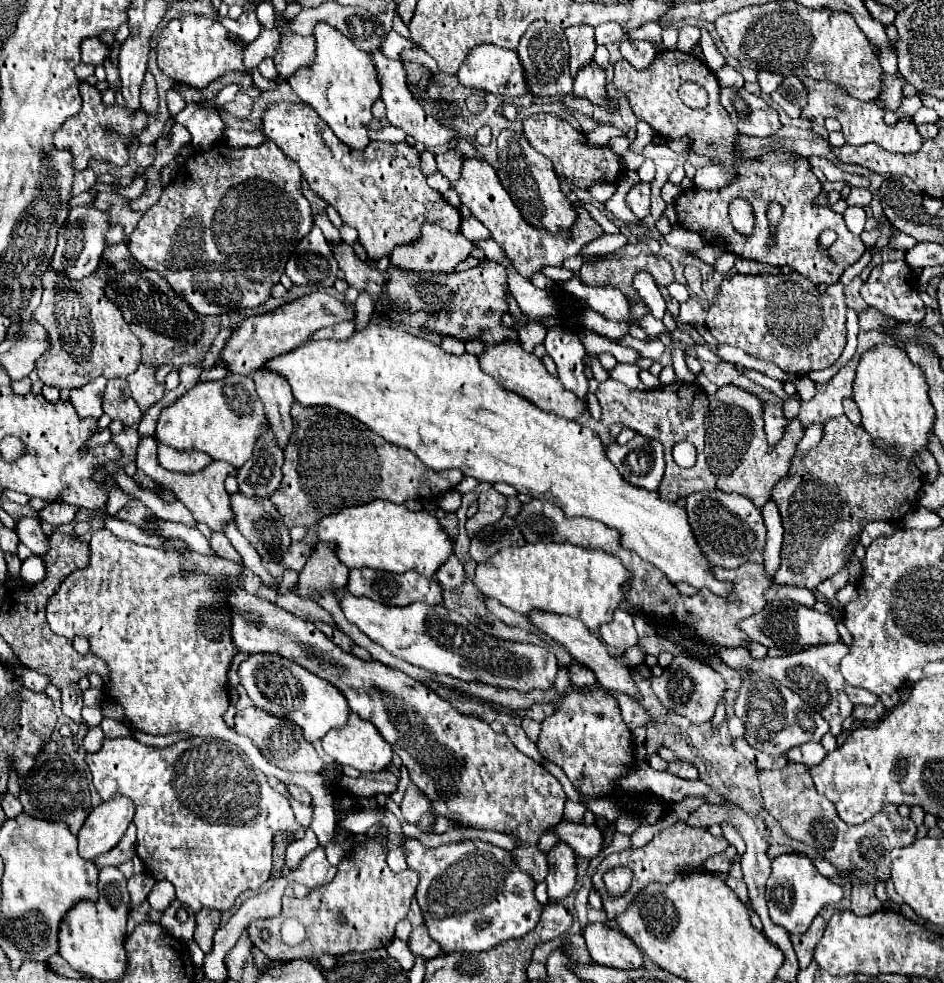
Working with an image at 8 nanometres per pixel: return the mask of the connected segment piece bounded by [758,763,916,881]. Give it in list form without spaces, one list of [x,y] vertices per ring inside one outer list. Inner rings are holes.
[[[788,763],[788,767],[784,767],[784,769],[760,771],[758,777],[760,777],[760,787],[762,787],[764,807],[780,823],[784,833],[788,833],[796,841],[812,845],[820,855],[824,855],[828,861],[832,861],[842,873],[852,871],[852,869],[862,869],[862,871],[868,871],[868,873],[876,875],[880,881],[888,881],[890,879],[888,877],[888,871],[890,871],[890,851],[894,847],[906,847],[906,845],[914,843],[914,835],[916,835],[914,821],[910,817],[900,817],[900,813],[898,813],[898,809],[894,805],[886,805],[884,811],[876,813],[872,819],[864,821],[862,825],[848,825],[848,823],[844,823],[838,817],[834,803],[828,801],[826,797],[822,797],[814,789],[814,783],[810,781],[808,767],[804,767],[804,765]]]

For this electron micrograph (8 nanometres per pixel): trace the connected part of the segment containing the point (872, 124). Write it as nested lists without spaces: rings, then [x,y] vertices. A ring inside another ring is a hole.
[[[804,79],[804,85],[808,89],[808,105],[806,111],[802,111],[802,119],[816,119],[816,117],[836,117],[842,123],[842,133],[846,137],[848,145],[864,145],[864,143],[876,143],[888,151],[894,153],[916,153],[920,151],[924,139],[918,135],[916,127],[908,121],[908,117],[902,117],[898,125],[888,127],[884,123],[884,109],[880,109],[874,101],[858,101],[852,99],[842,87],[830,83],[830,81],[816,81],[816,79]]]

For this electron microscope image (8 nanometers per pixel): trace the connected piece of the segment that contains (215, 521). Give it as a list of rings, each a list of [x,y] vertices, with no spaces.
[[[142,437],[142,441],[138,443],[138,461],[136,461],[138,469],[144,471],[148,477],[152,477],[154,481],[172,487],[176,497],[190,509],[190,513],[194,515],[194,519],[198,523],[206,523],[212,531],[224,531],[224,527],[228,523],[234,521],[234,511],[230,507],[230,497],[224,491],[224,479],[228,477],[228,473],[234,473],[236,469],[226,463],[226,461],[214,461],[210,465],[206,465],[206,469],[194,473],[194,475],[182,475],[182,473],[172,473],[162,469],[162,465],[158,465],[158,457],[156,457],[156,439],[154,437]]]

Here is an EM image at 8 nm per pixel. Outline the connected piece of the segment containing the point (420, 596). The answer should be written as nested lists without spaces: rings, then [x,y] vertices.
[[[352,569],[346,587],[356,597],[368,597],[368,599],[374,599],[374,601],[378,601],[382,605],[406,607],[406,605],[412,605],[416,601],[430,603],[430,605],[442,603],[442,587],[434,579],[422,577],[420,573],[414,573],[414,571],[406,571],[402,575],[394,575],[394,573],[374,571],[374,569]]]

